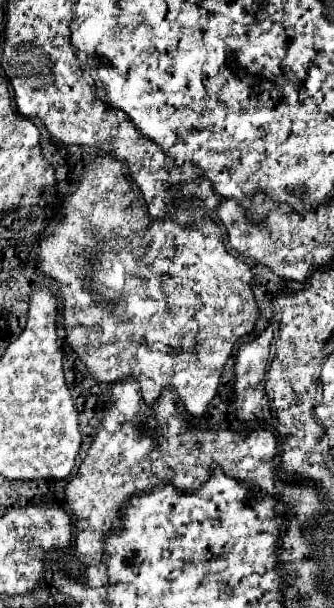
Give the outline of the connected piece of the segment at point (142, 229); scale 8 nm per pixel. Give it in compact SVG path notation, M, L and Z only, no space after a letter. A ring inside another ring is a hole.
M87 156L83 158L83 174L81 178L77 180L77 188L75 192L71 192L69 196L63 196L61 198L61 218L55 226L55 232L41 238L39 242L39 260L37 260L37 268L53 278L57 282L57 288L59 288L59 294L61 294L61 300L63 300L63 328L67 332L67 344L77 352L77 356L83 360L83 364L87 366L87 372L91 374L93 380L101 382L101 384L115 384L119 380L127 380L127 378L135 378L139 384L141 384L141 392L143 392L143 400L149 408L153 408L155 400L161 396L161 392L165 388L175 388L177 394L179 394L179 400L183 402L185 410L191 414L191 416L203 416L207 412L207 406L209 402L215 398L217 394L217 386L219 386L219 378L221 378L221 370L227 362L227 358L231 356L233 352L233 344L235 340L247 336L247 334L253 334L255 330L255 324L259 320L259 308L255 304L255 298L253 298L253 290L251 290L251 280L253 280L253 272L251 268L231 256L227 250L225 250L225 244L223 244L223 238L221 238L221 230L219 226L205 214L201 201L197 198L181 198L177 200L171 208L169 208L169 214L166 218L153 218L149 220L149 214L143 206L143 202L139 200L139 196L135 194L129 178L125 176L123 172L123 166L119 160L111 158L111 156ZM103 276L111 276L115 278L115 284L111 284L113 288L105 288L103 286Z

